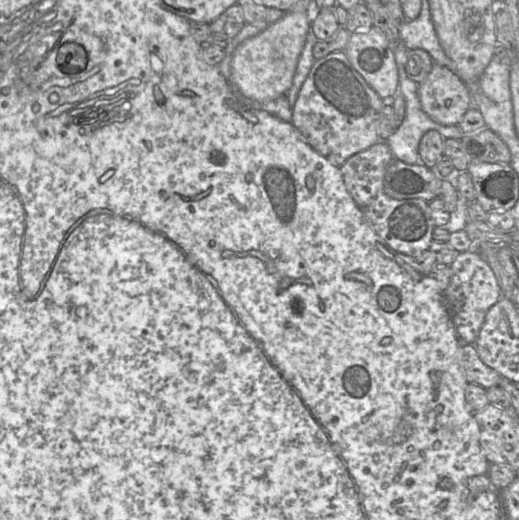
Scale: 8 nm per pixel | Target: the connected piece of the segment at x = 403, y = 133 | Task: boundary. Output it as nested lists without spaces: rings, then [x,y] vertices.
[[[400,41],[397,44],[393,44],[393,52],[395,54],[395,60],[398,68],[399,78],[399,94],[401,94],[406,102],[406,112],[401,125],[397,130],[386,140],[394,158],[411,165],[424,165],[420,159],[418,147],[421,138],[429,130],[436,130],[443,138],[455,138],[461,139],[464,133],[460,130],[458,125],[442,125],[434,122],[422,109],[421,103],[418,97],[418,84],[411,80],[405,70],[407,62],[408,48]]]

